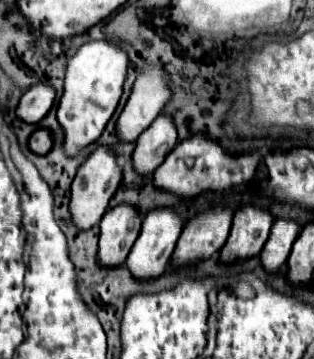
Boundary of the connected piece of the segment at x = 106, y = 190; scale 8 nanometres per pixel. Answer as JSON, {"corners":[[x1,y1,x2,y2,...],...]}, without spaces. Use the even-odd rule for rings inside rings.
{"corners":[[100,145,94,149,94,153,88,155,88,159,78,167,78,173,72,181,72,199,70,199,70,213,78,229,90,229,94,227,100,217,104,215,110,197,118,189,122,181,122,167,116,161,116,155,106,147]]}

